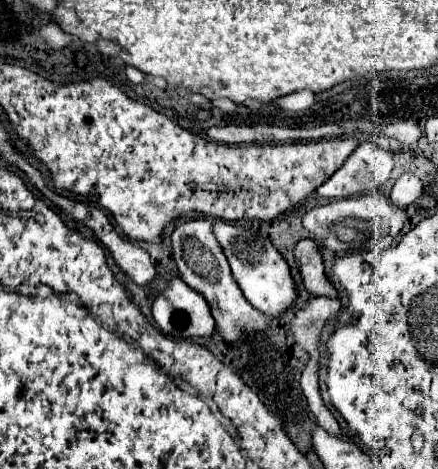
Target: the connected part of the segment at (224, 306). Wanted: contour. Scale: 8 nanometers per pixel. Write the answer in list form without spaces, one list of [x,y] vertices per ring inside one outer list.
[[[202,217],[194,219],[194,221],[184,221],[184,223],[176,225],[176,229],[170,235],[170,241],[172,241],[172,257],[178,265],[180,277],[194,291],[200,291],[204,295],[204,299],[210,305],[212,317],[216,319],[216,327],[228,343],[240,341],[244,331],[258,331],[268,325],[268,317],[246,301],[240,287],[232,279],[228,261],[216,241],[216,237],[212,235],[212,221],[202,219]]]

